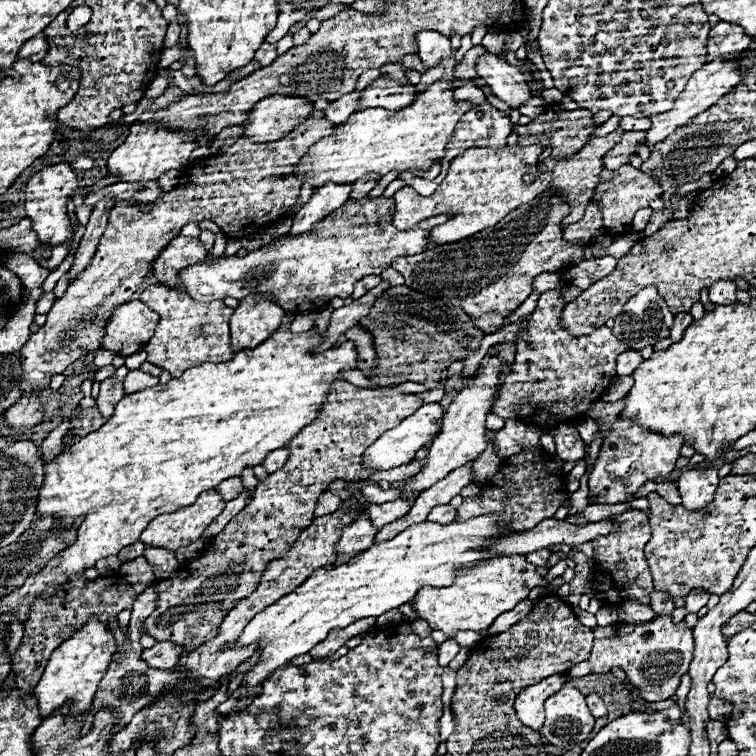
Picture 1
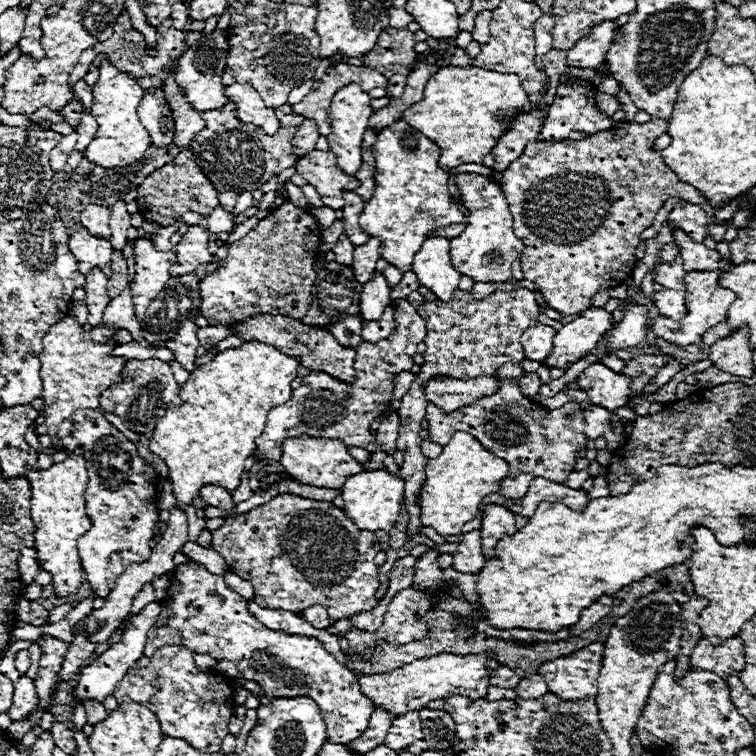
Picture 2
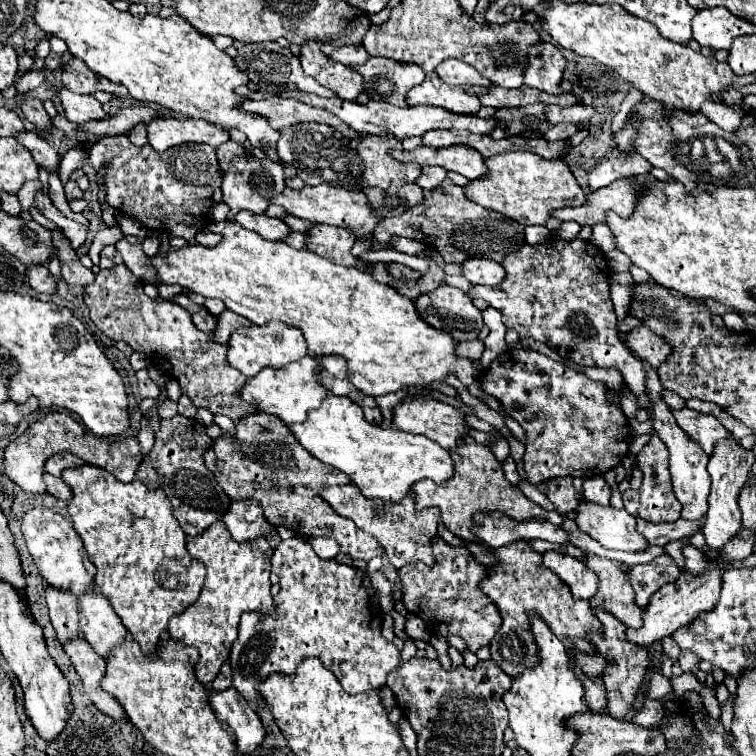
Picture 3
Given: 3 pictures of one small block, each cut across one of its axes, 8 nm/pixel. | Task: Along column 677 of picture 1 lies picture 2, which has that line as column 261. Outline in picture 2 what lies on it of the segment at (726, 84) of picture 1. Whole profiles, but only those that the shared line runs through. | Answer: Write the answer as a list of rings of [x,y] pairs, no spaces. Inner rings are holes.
[[[232,84],[224,94],[230,102],[236,104],[238,120],[262,128],[268,136],[274,136],[278,132],[280,120],[276,118],[274,108],[266,108],[254,88],[250,88],[248,84]]]

